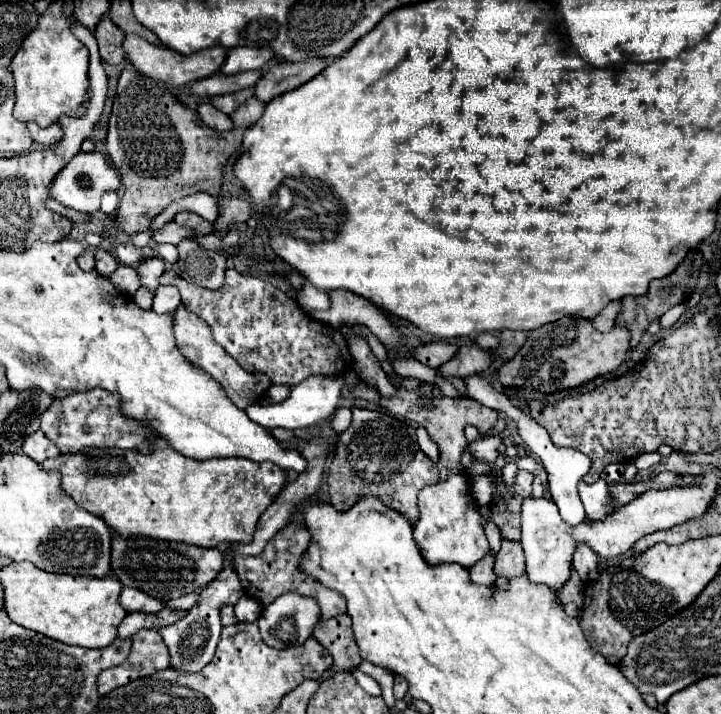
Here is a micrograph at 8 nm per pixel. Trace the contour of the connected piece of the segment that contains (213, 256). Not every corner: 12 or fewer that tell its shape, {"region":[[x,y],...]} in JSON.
{"region":[[179,245],[177,273],[199,287],[219,289],[225,253]]}

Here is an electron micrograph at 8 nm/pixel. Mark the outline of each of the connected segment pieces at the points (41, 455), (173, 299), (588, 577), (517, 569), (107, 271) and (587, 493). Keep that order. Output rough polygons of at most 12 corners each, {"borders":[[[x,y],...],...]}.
{"borders":[[[41,431],[25,439],[23,453],[35,463],[61,451]],[[159,287],[155,313],[171,313],[181,305],[177,287]],[[579,545],[573,569],[583,583],[593,583],[599,575],[597,555]],[[503,539],[495,575],[515,579],[525,573],[521,543]],[[103,249],[95,253],[95,269],[109,277],[119,263]],[[603,479],[579,485],[587,517],[605,519],[613,511],[609,485]]]}

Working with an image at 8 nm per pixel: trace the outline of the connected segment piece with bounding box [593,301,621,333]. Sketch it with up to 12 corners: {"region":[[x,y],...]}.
{"region":[[611,301],[595,319],[601,333],[611,331],[621,311],[619,301]]}

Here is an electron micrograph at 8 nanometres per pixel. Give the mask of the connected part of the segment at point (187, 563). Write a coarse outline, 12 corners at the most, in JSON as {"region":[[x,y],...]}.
{"region":[[111,531],[111,567],[161,603],[203,589],[219,549]]}

